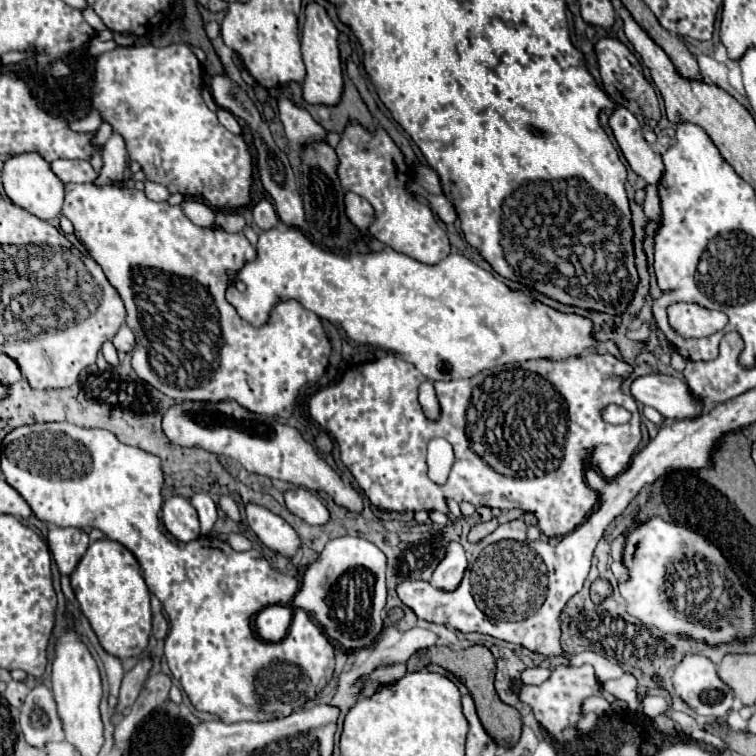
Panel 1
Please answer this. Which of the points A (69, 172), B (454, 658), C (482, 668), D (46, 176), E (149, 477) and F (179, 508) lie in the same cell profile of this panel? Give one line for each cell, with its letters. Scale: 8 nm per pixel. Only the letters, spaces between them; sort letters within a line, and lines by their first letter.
A
B C
D
E
F

